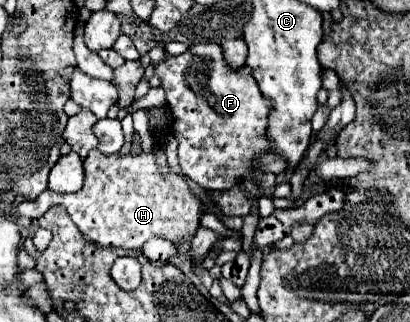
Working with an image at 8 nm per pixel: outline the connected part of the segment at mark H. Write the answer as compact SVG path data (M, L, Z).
M167 126L165 130L157 130L155 134L155 142L153 146L141 154L133 154L133 152L127 152L127 154L101 154L99 150L91 150L87 154L87 158L83 160L83 168L85 168L85 184L79 192L75 194L59 194L59 192L53 192L53 190L45 190L41 194L41 198L33 200L33 202L21 202L17 206L17 212L19 216L25 216L25 218L39 218L43 216L49 208L53 206L63 206L71 220L75 222L75 226L79 228L79 232L95 246L101 246L101 248L143 248L143 244L151 238L165 238L165 240L171 240L175 244L183 244L183 242L191 242L195 232L201 228L201 216L207 214L207 212L213 212L219 220L223 218L221 214L221 208L217 206L211 206L211 208L205 208L205 204L193 194L193 190L187 186L185 178L183 176L177 176L175 172L161 172L159 166L157 166L157 148L167 140L167 136L173 136L173 128Z

